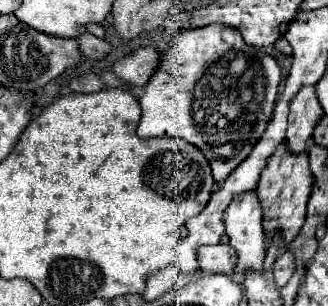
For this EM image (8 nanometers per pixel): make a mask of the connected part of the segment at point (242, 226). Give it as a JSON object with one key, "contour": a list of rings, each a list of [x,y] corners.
{"contour":[[[256,191],[240,193],[224,211],[226,235],[240,257],[236,279],[242,281],[246,271],[260,271],[266,253],[266,233],[262,229],[262,207]]]}

